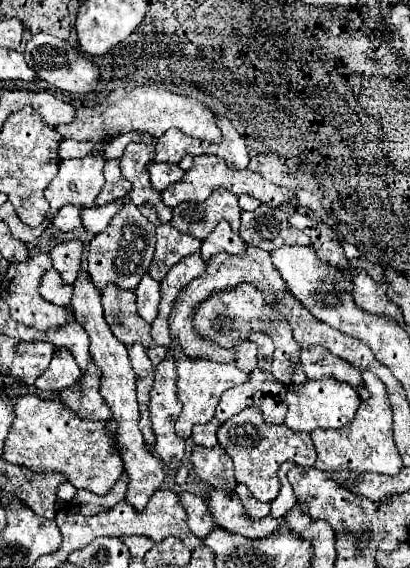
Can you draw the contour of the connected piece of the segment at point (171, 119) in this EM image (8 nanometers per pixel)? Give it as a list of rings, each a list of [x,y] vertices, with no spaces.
[[[151,83],[143,87],[125,87],[115,89],[107,101],[95,107],[81,107],[75,113],[75,121],[69,125],[57,125],[57,133],[63,139],[75,139],[75,141],[95,141],[95,143],[107,143],[115,135],[123,135],[129,131],[147,131],[153,137],[161,137],[167,129],[177,127],[189,137],[205,139],[213,143],[213,133],[217,133],[215,125],[215,113],[199,103],[197,99],[177,95],[171,91],[165,91],[163,85]]]

